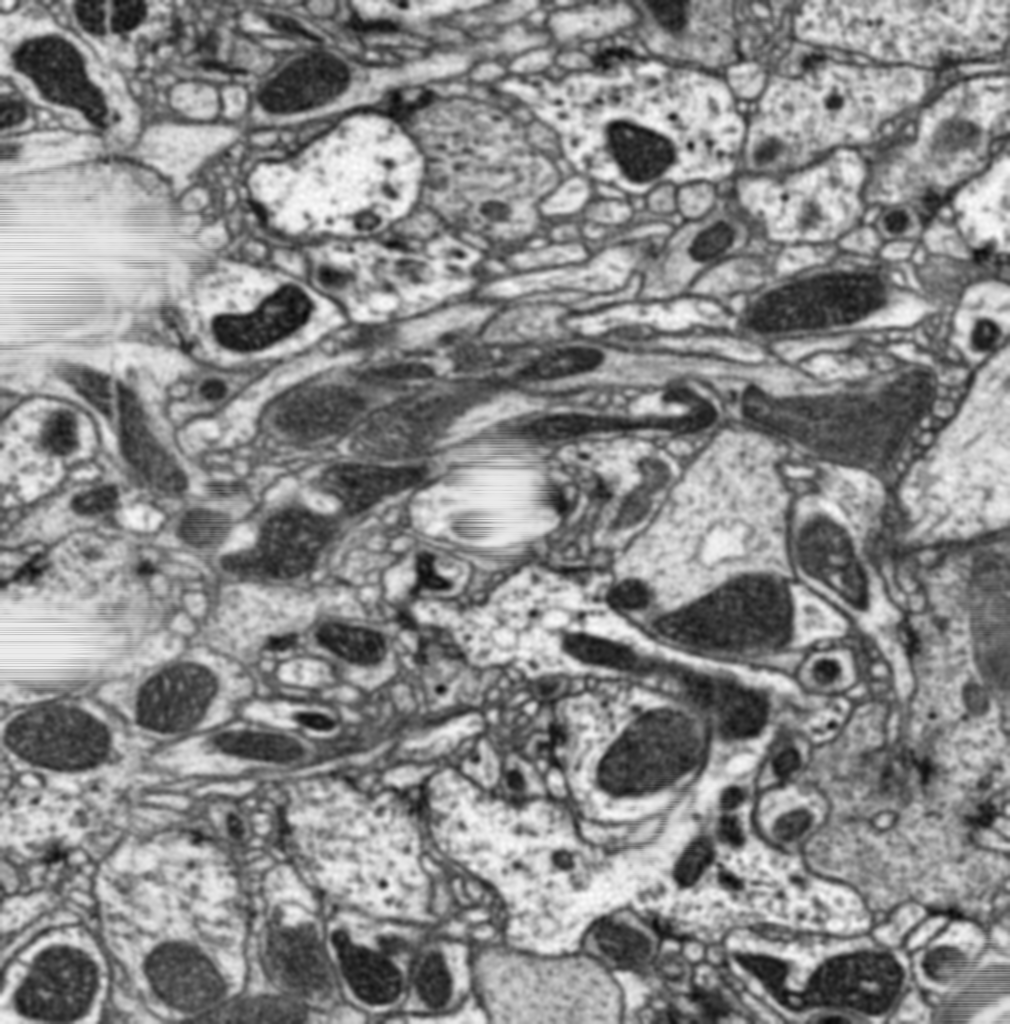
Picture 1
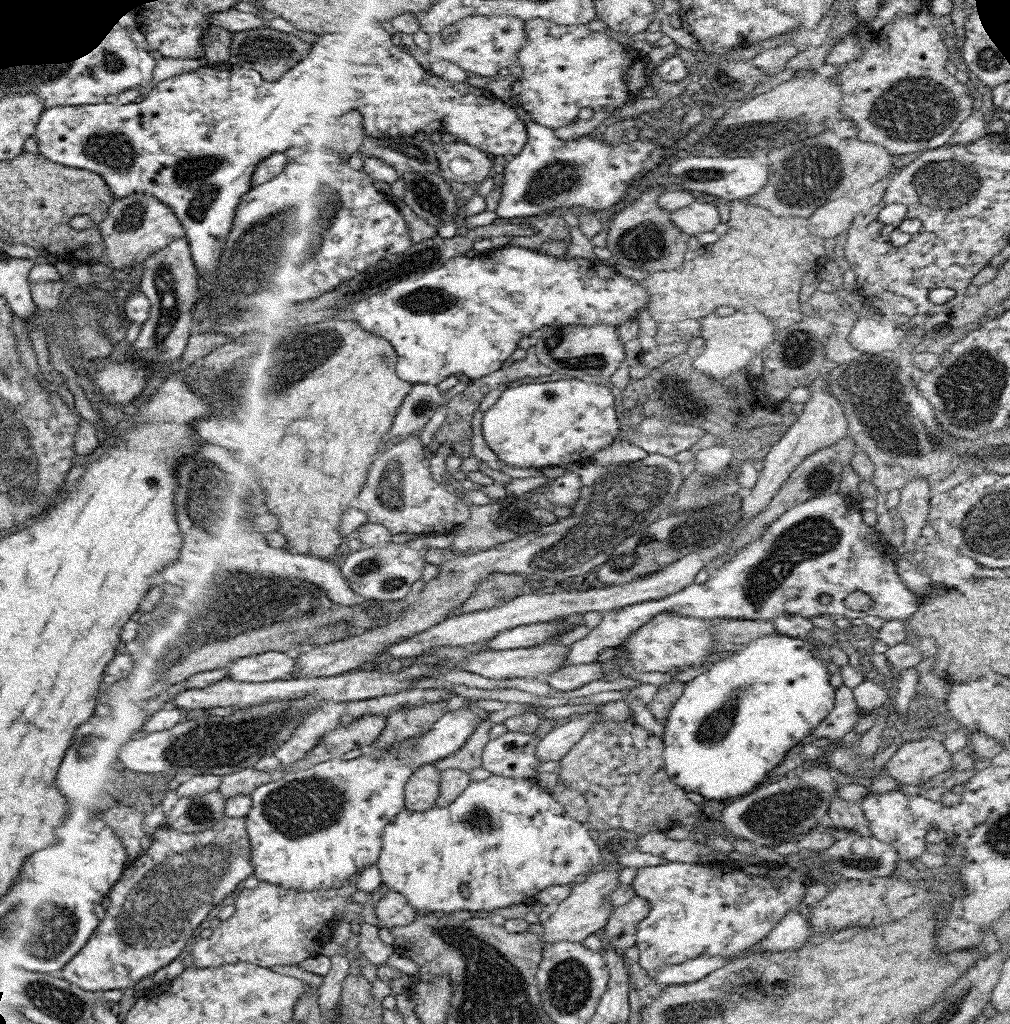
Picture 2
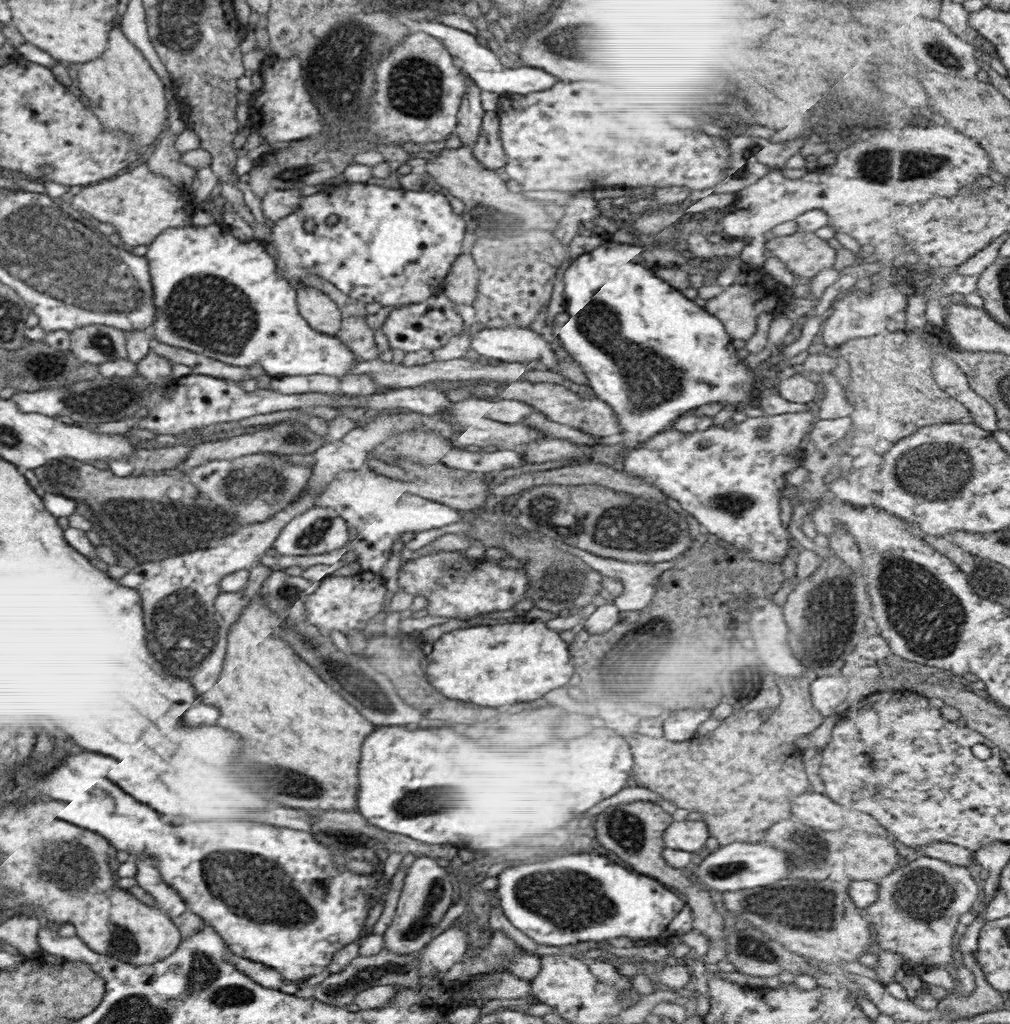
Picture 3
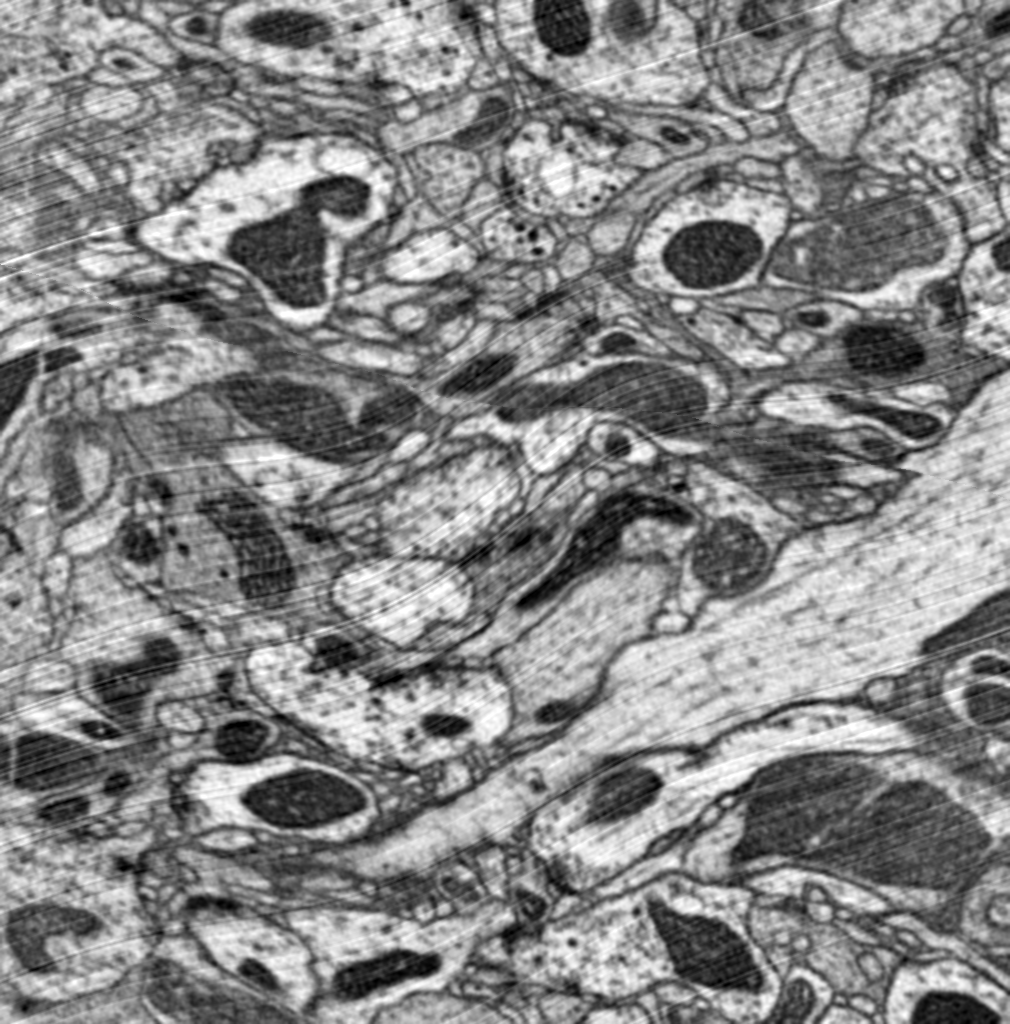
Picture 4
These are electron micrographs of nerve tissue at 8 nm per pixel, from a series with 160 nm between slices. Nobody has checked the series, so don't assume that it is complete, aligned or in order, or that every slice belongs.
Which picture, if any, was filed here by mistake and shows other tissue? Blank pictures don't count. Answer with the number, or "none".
none

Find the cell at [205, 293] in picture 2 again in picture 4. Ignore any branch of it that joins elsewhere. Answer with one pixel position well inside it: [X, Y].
[651, 924]

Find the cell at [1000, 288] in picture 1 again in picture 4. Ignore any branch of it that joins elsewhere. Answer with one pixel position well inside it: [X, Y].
[825, 405]

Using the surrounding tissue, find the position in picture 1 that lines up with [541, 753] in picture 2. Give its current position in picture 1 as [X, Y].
[568, 201]

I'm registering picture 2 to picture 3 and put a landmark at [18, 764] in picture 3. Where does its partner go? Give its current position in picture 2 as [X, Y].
[33, 419]

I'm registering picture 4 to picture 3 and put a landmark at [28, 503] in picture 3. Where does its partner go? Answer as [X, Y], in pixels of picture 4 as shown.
[919, 484]

